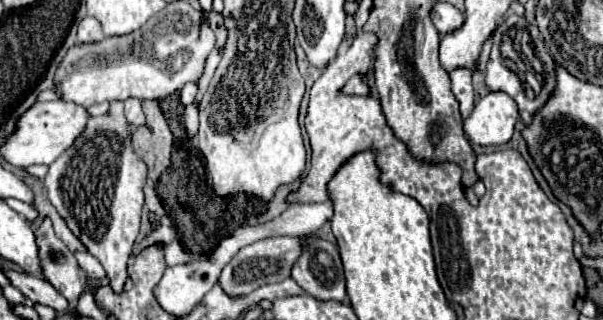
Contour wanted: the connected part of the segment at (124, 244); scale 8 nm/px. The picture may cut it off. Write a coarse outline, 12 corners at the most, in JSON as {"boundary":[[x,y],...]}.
{"boundary":[[122,102],[50,164],[48,200],[122,292],[148,166]]}

